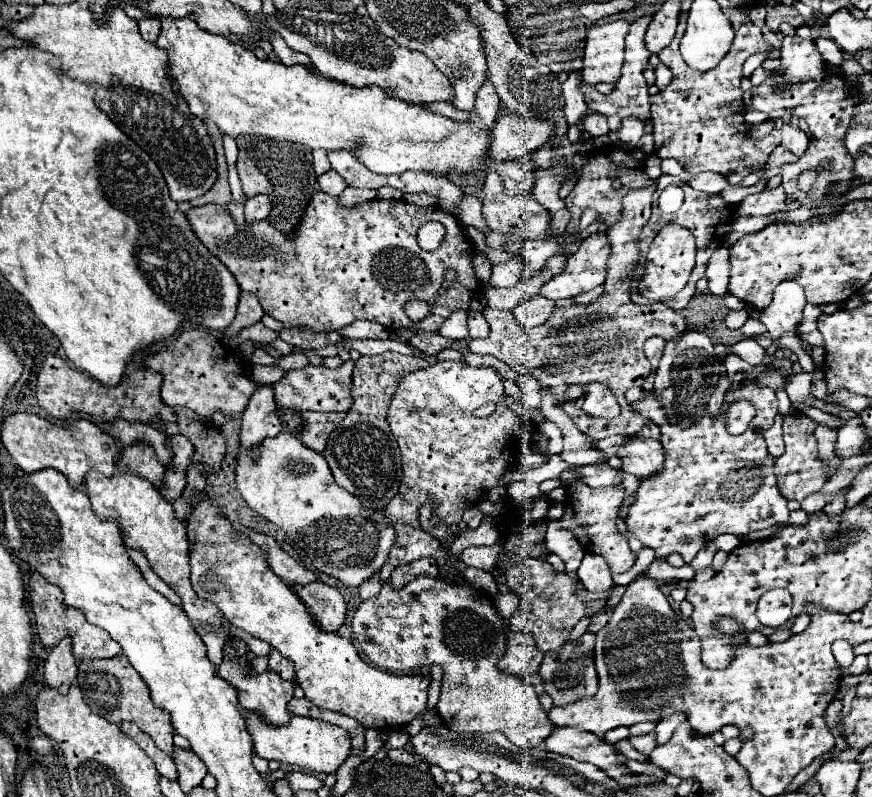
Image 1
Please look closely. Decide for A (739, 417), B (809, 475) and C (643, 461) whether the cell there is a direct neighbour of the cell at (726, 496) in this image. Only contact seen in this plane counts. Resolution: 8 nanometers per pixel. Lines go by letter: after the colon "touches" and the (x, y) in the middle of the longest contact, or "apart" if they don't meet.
A: touches (748, 423)
B: touches (776, 483)
C: touches (662, 467)

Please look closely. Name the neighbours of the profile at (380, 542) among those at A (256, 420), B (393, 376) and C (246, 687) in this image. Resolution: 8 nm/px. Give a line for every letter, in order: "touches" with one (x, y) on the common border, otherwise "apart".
A: touches (261, 440)
B: touches (346, 489)
C: apart

